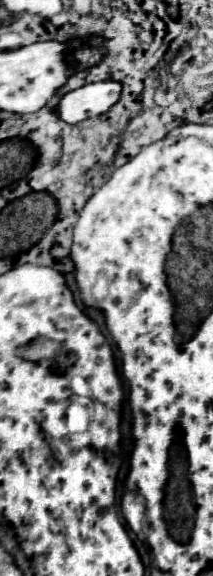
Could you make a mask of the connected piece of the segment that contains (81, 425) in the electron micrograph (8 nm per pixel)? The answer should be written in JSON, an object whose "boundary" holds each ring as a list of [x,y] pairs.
{"boundary":[[[71,404],[66,411],[66,426],[72,433],[84,432],[87,429],[89,416],[86,408],[74,408]]]}

